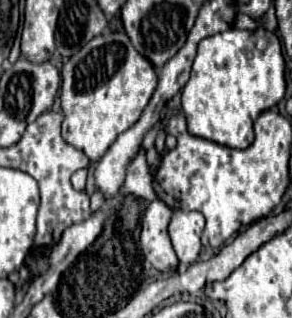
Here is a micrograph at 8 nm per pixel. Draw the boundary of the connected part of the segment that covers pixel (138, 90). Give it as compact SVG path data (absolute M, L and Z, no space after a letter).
M106 29L86 43L62 67L62 137L84 151L90 161L98 161L120 133L130 129L150 103L158 87L154 65L140 55L124 31Z

